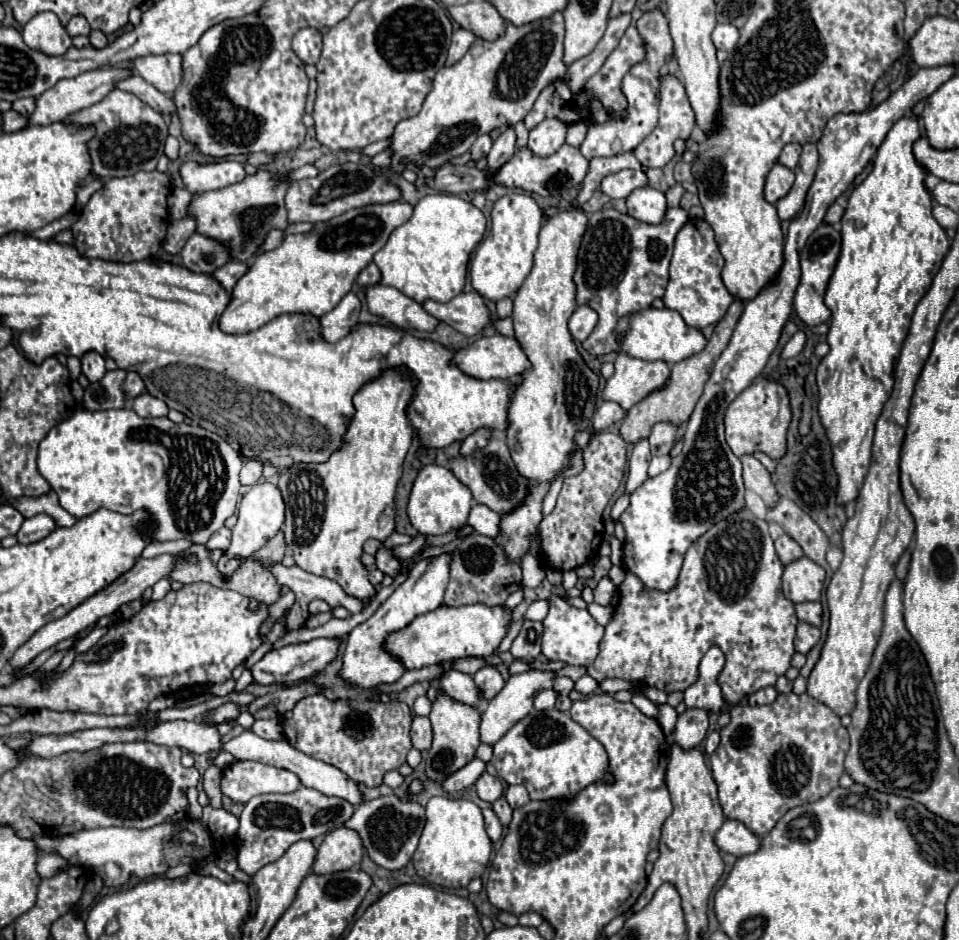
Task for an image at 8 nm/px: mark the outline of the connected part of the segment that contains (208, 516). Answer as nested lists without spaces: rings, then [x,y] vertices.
[[[80,409],[52,427],[38,447],[38,469],[70,515],[80,519],[100,507],[128,515],[146,507],[156,523],[146,535],[154,541],[190,539],[194,543],[206,543],[236,509],[242,463],[242,455],[234,451],[226,439],[200,425],[172,423],[168,417],[146,419],[138,417],[132,409]]]

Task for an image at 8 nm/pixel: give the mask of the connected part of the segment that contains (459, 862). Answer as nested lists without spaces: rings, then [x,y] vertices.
[[[432,797],[424,809],[426,825],[420,837],[420,845],[412,857],[416,873],[428,883],[446,889],[466,887],[474,877],[484,873],[492,853],[492,841],[486,835],[480,807],[468,799]]]

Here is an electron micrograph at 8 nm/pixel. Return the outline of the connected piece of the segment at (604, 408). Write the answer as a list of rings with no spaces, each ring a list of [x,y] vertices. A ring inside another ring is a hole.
[[[604,401],[596,413],[594,413],[594,419],[592,419],[592,433],[598,433],[598,431],[604,431],[608,429],[610,425],[614,425],[616,421],[620,421],[624,417],[624,409],[614,403],[614,401]]]

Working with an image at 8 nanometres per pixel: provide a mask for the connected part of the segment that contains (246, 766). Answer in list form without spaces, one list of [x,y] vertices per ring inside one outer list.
[[[234,761],[222,773],[220,789],[232,803],[248,803],[262,793],[292,793],[300,787],[300,779],[278,767],[258,761]]]

